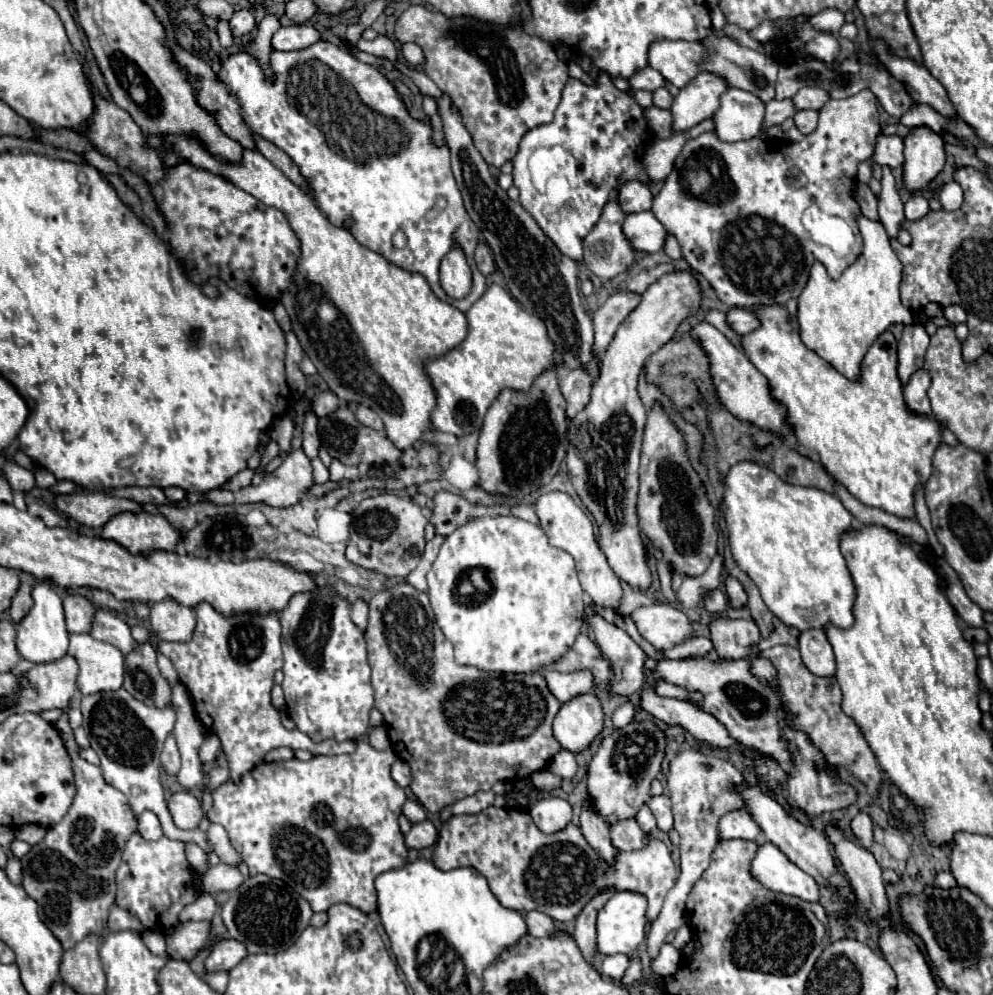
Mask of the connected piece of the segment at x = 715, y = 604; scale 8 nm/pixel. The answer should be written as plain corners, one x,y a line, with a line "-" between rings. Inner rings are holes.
715,589
711,591
707,597
705,597
705,609
711,613
711,615
725,615
727,611
727,595
721,591
721,589

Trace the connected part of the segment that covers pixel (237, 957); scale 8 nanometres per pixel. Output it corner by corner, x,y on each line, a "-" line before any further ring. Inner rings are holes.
223,939
219,945
213,947
213,951
209,953
205,965
207,971
229,971
233,969
239,961
243,961
249,955
245,943
235,941
235,939

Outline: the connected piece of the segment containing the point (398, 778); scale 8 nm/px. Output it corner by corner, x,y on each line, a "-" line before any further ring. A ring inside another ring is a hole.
397,759
397,761
393,763
393,767
391,767
391,777
393,777
393,781
395,781
399,787
407,787
407,785
411,783
411,771
409,771
407,763

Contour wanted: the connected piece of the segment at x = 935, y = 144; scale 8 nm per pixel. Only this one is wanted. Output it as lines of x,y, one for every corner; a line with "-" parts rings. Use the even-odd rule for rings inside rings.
915,127
905,137
903,187
907,191
925,189
945,165
943,139
929,127

